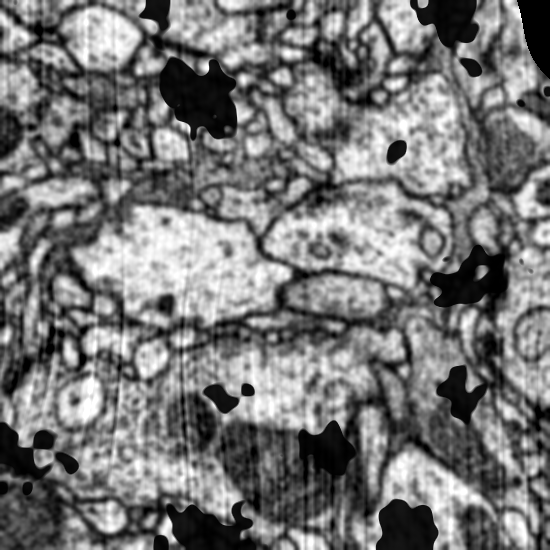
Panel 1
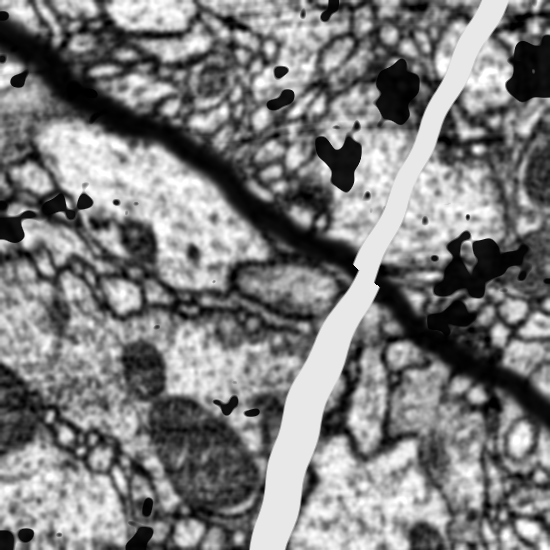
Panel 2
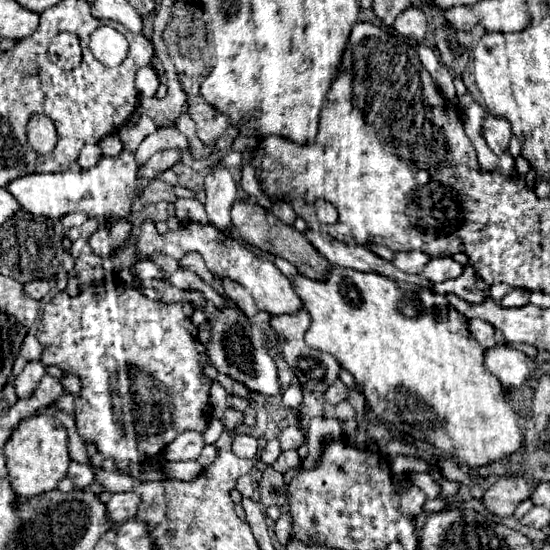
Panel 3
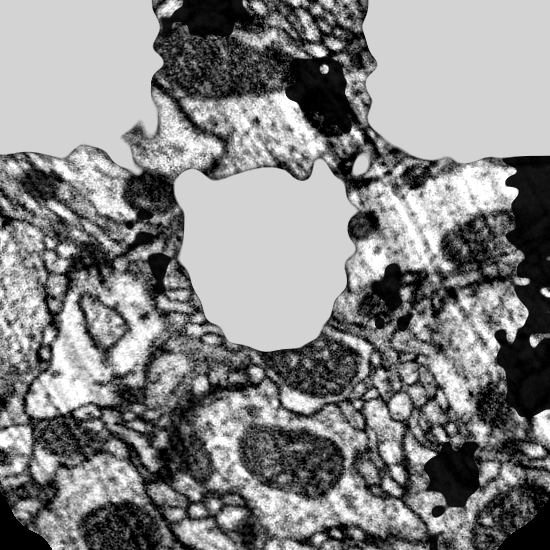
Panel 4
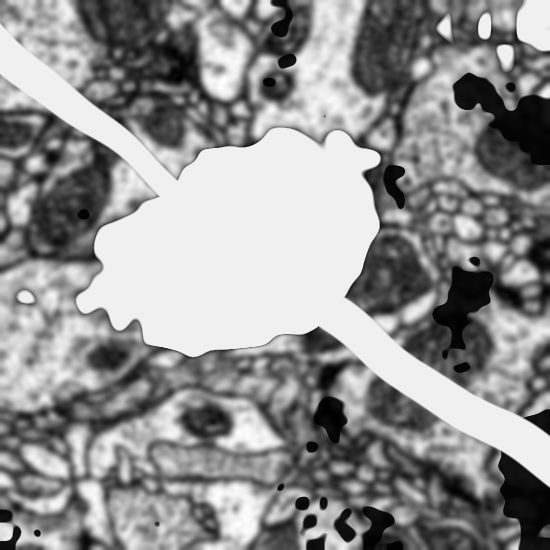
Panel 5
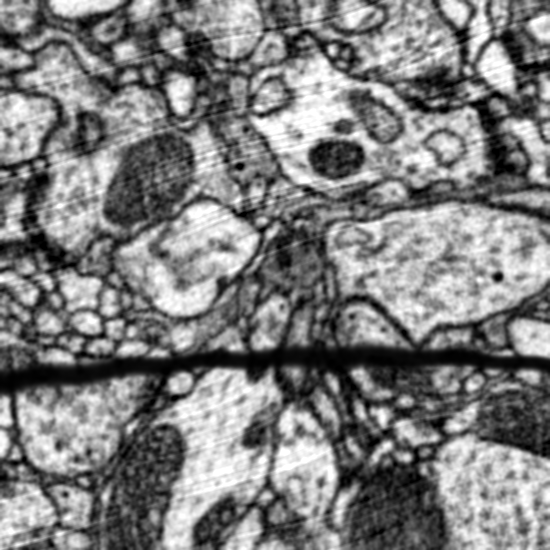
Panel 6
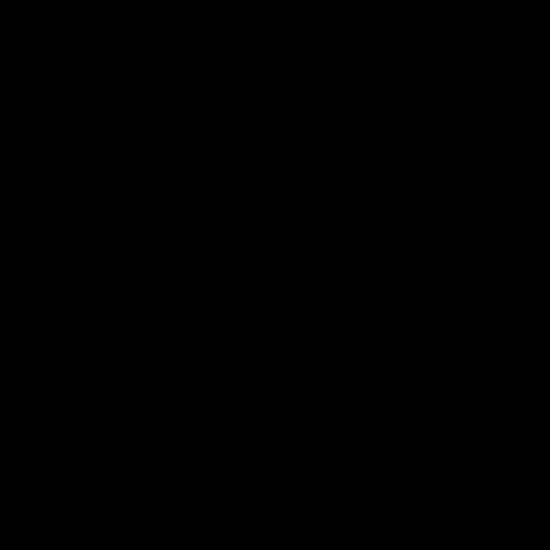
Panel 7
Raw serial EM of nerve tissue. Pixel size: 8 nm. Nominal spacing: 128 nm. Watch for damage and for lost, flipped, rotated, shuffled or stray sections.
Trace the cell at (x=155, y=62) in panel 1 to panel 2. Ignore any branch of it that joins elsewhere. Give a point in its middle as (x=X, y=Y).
(x=171, y=50)

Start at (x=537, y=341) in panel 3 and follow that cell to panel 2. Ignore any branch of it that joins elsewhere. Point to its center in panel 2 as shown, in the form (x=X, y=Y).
(x=29, y=227)

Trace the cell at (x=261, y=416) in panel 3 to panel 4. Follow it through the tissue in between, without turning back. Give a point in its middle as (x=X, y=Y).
(x=387, y=383)

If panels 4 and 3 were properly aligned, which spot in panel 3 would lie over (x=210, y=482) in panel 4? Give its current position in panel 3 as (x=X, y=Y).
(x=73, y=347)

